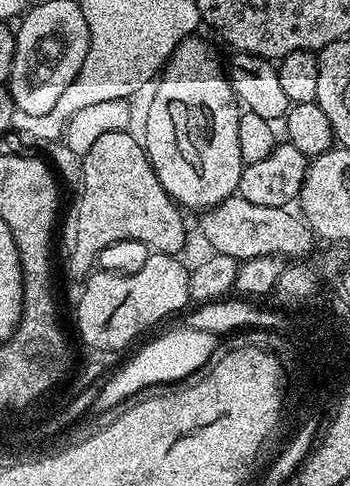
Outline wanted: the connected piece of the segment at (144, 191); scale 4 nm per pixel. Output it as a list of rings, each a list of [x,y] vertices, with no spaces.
[[[131,130],[106,133],[82,156],[84,188],[76,203],[76,236],[68,251],[72,279],[87,280],[97,266],[96,258],[115,243],[141,243],[149,252],[175,256],[184,247],[181,208],[162,189],[143,142],[132,134]]]

